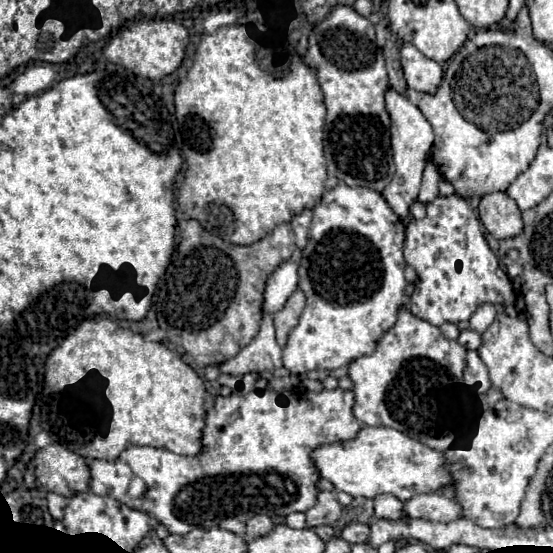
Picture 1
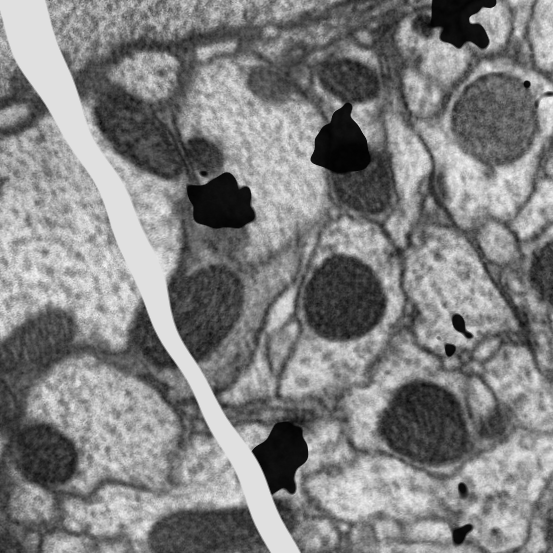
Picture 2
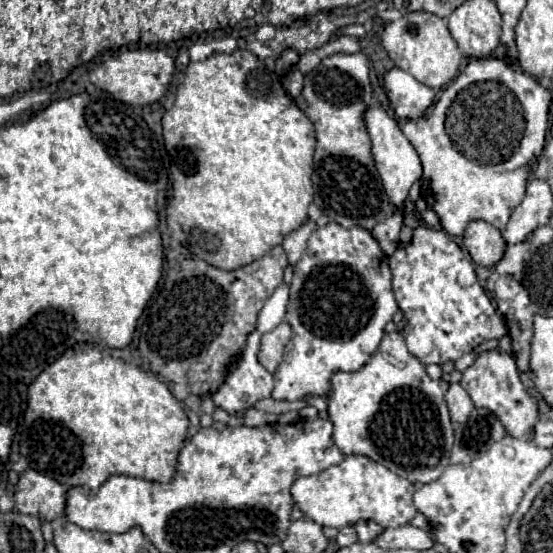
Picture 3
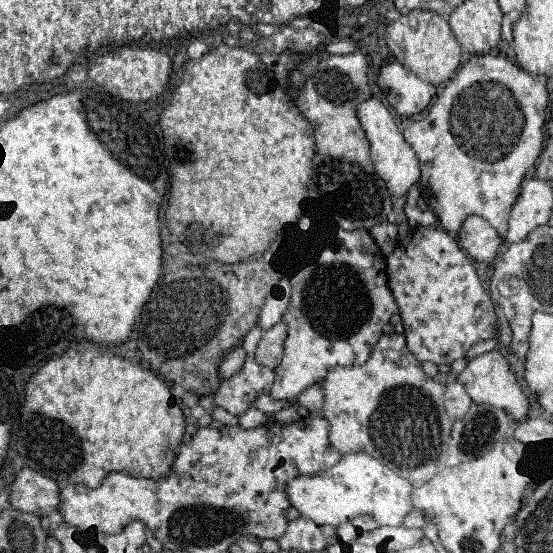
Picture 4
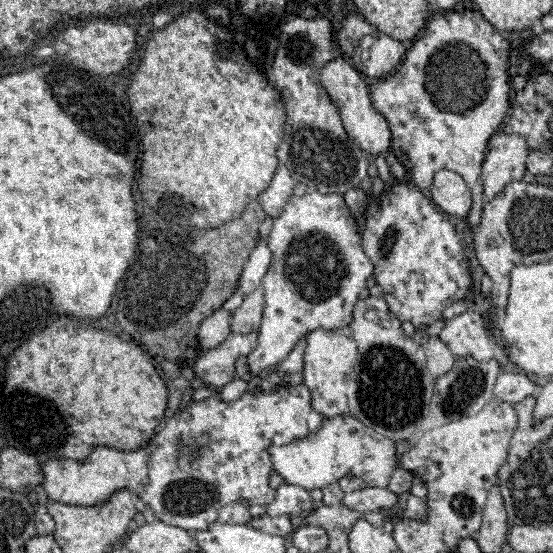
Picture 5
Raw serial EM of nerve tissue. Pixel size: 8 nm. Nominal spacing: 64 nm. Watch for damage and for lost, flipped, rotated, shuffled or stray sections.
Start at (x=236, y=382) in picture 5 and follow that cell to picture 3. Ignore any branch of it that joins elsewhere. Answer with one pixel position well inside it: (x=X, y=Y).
(x=254, y=418)

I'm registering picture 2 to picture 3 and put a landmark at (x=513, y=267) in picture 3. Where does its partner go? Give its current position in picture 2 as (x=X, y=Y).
(x=524, y=261)

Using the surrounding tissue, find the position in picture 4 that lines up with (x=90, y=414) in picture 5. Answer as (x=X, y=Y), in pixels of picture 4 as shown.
(x=105, y=437)

